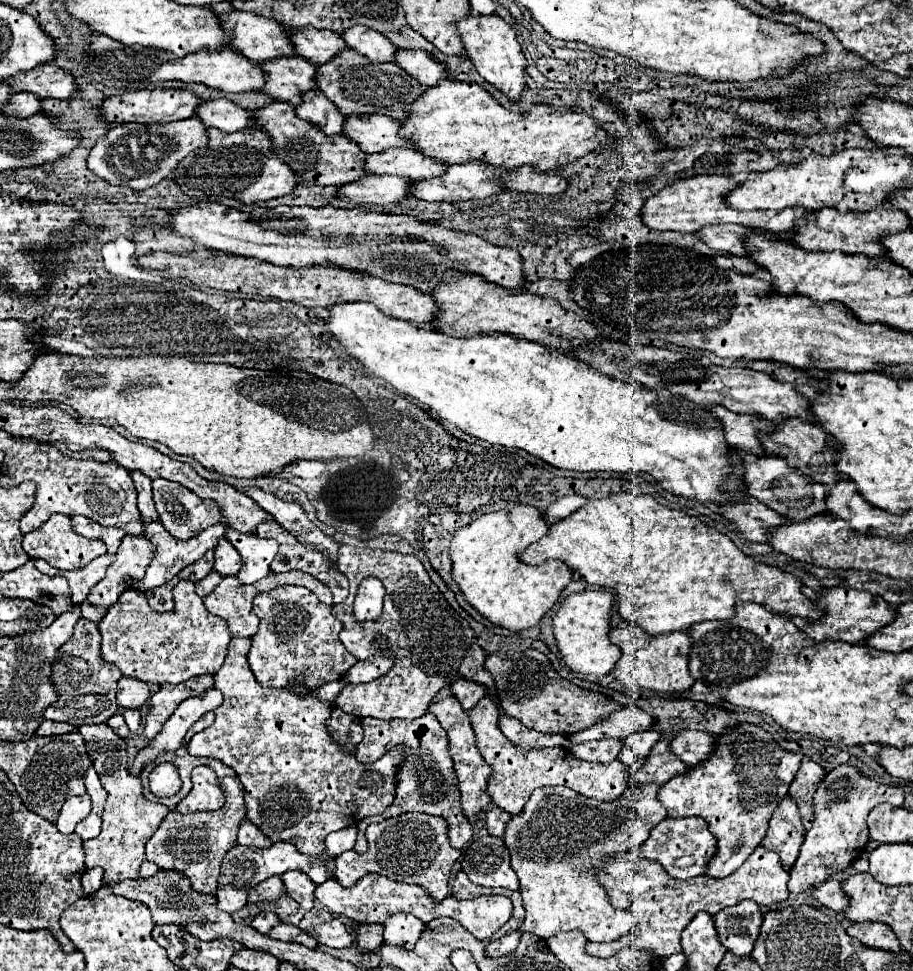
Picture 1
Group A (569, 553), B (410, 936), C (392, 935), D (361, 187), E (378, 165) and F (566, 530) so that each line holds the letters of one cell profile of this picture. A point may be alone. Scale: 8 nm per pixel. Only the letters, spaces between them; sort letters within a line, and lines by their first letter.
A F
B C
D
E

